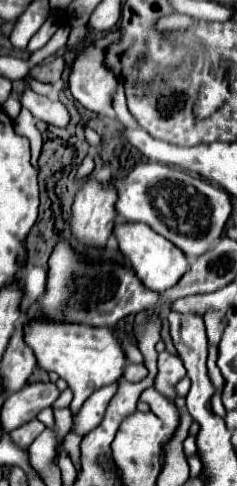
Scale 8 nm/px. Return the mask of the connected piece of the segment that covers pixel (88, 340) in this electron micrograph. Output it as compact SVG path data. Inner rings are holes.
M38 315L24 325L24 341L34 351L38 367L46 373L58 373L74 393L70 411L78 413L82 403L100 387L116 383L124 373L124 353L114 339L112 329L82 323L58 323Z

